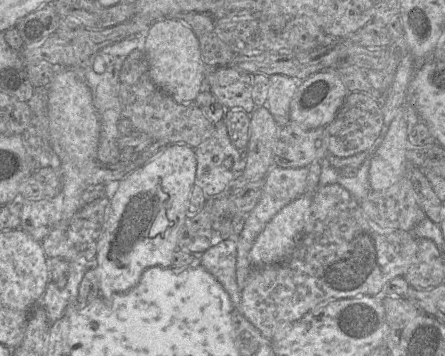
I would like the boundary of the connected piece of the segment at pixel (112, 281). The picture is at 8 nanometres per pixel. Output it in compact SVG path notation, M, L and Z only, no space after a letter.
M171 144L114 185L93 264L99 294L103 298L134 285L145 268L170 267L173 253L178 248L179 233L187 218L196 168L193 147Z

